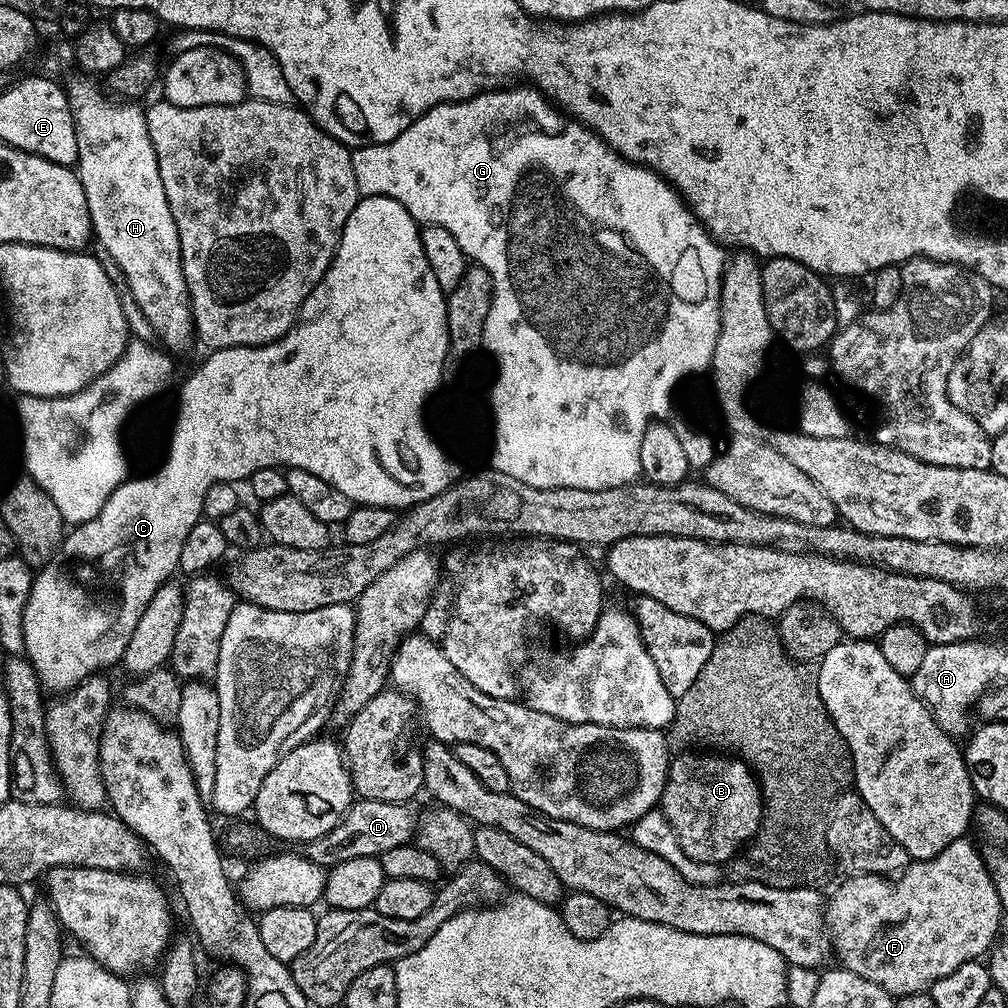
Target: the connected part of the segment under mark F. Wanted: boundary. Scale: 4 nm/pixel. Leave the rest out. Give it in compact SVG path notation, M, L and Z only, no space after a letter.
M965 838L950 842L950 846L946 846L946 850L942 850L942 854L938 854L932 860L912 860L896 879L889 878L884 874L852 874L844 878L848 880L842 881L837 886L836 893L832 897L829 895L826 900L826 923L834 941L835 959L846 970L850 970L862 978L870 978L870 982L882 986L882 990L886 990L893 998L899 998L906 994L927 992L934 986L934 982L946 978L946 974L954 974L954 970L958 970L958 966L962 966L971 960L980 960L993 947L994 941L997 939L995 936L996 931L1000 928L1002 909L998 890L995 882L992 881L991 873L988 872L985 857L983 855L980 857L979 850L971 844L970 840Z

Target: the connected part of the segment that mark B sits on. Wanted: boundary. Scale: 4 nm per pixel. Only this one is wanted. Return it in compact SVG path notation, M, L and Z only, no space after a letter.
M696 750L681 753L671 757L659 811L676 831L678 842L690 859L703 864L727 865L760 831L764 817L760 782L742 760L724 754L701 754Z

